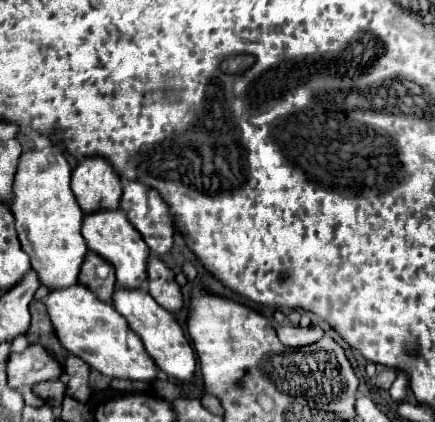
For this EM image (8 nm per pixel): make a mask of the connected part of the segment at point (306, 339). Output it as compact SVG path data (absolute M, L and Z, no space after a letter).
M283 325L283 327L277 327L277 337L287 347L303 347L319 341L323 337L323 329L319 325L311 325L307 329Z

